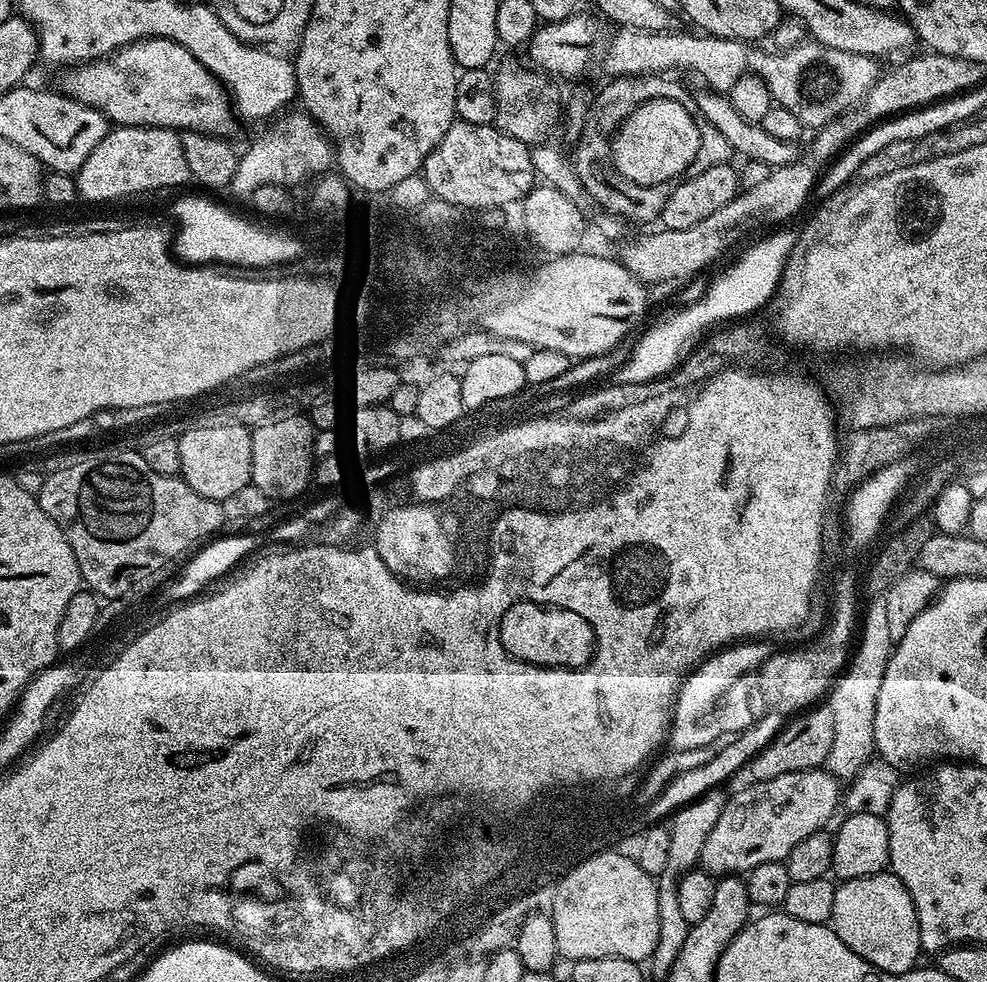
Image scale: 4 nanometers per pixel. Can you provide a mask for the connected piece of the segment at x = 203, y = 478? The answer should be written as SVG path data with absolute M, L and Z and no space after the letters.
M242 425L195 426L180 441L180 476L207 500L222 501L250 484L250 446L252 434Z

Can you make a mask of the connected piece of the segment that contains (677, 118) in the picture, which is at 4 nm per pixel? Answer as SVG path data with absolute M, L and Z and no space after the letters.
M672 99L649 100L625 118L627 124L644 124L642 132L642 185L660 185L669 183L672 178L677 179L688 166L689 168L695 163L698 150L703 147L701 138L701 123L694 120L695 115L685 107L686 104L681 101Z

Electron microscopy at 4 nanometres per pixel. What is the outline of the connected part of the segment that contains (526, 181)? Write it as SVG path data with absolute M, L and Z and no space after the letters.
M457 119L450 130L446 130L446 138L442 138L439 146L428 155L422 169L423 176L433 197L457 204L465 210L504 208L515 200L516 203L523 201L538 180L529 145L518 142L518 138L510 138L510 134L493 125L474 126L462 119Z

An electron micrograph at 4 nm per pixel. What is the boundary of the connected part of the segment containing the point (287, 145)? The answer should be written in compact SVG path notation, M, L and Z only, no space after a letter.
M303 110L289 111L281 115L273 128L268 128L245 152L239 153L230 192L236 196L251 198L258 186L300 184L311 172L324 174L334 164L334 145L327 132L317 124L313 116Z

